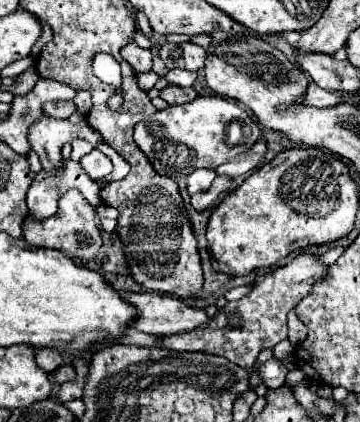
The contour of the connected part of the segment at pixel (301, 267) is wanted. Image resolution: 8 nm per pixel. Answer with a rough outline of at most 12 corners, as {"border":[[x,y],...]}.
{"border":[[311,252],[259,274],[197,332],[159,336],[251,370],[329,266]]}

